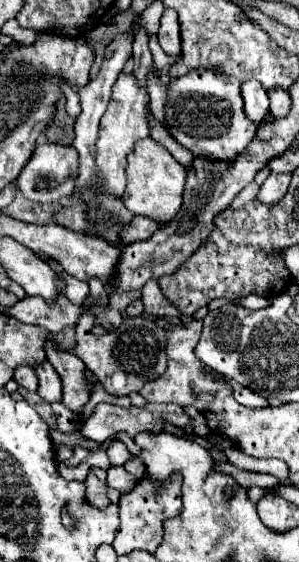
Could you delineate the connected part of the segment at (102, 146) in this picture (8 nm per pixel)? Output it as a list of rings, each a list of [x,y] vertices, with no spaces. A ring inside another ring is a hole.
[[[121,72],[113,84],[109,106],[101,118],[99,140],[97,140],[97,170],[105,178],[107,190],[111,194],[123,196],[125,190],[125,158],[133,150],[133,144],[149,136],[149,94],[147,88],[133,78],[133,74]]]

